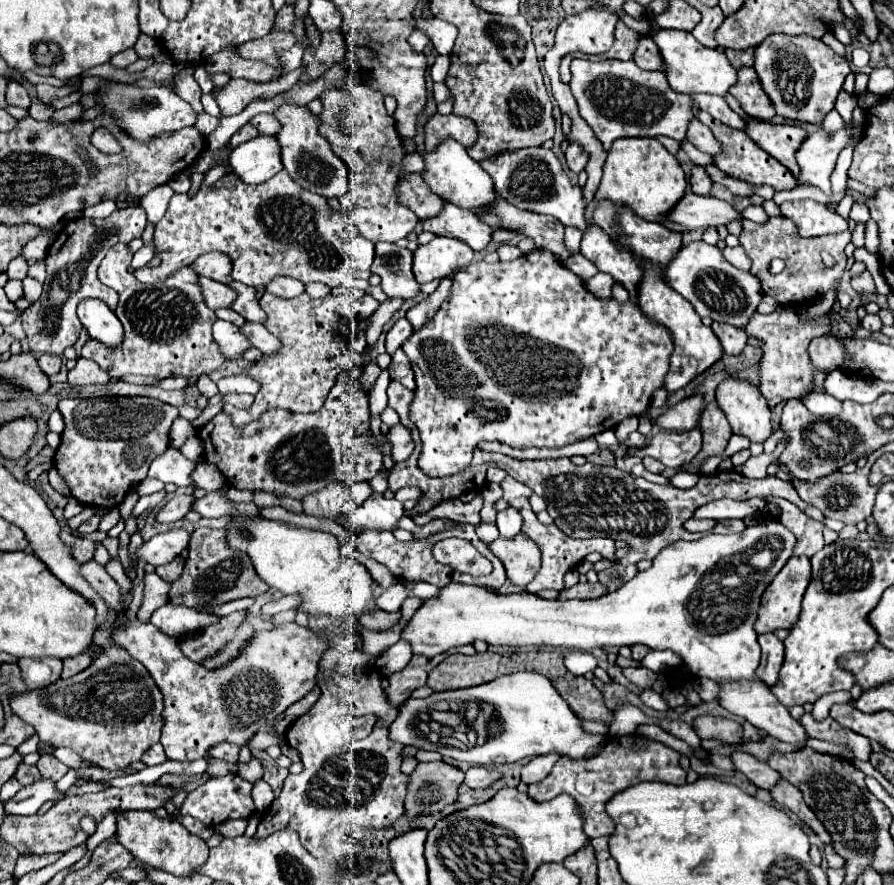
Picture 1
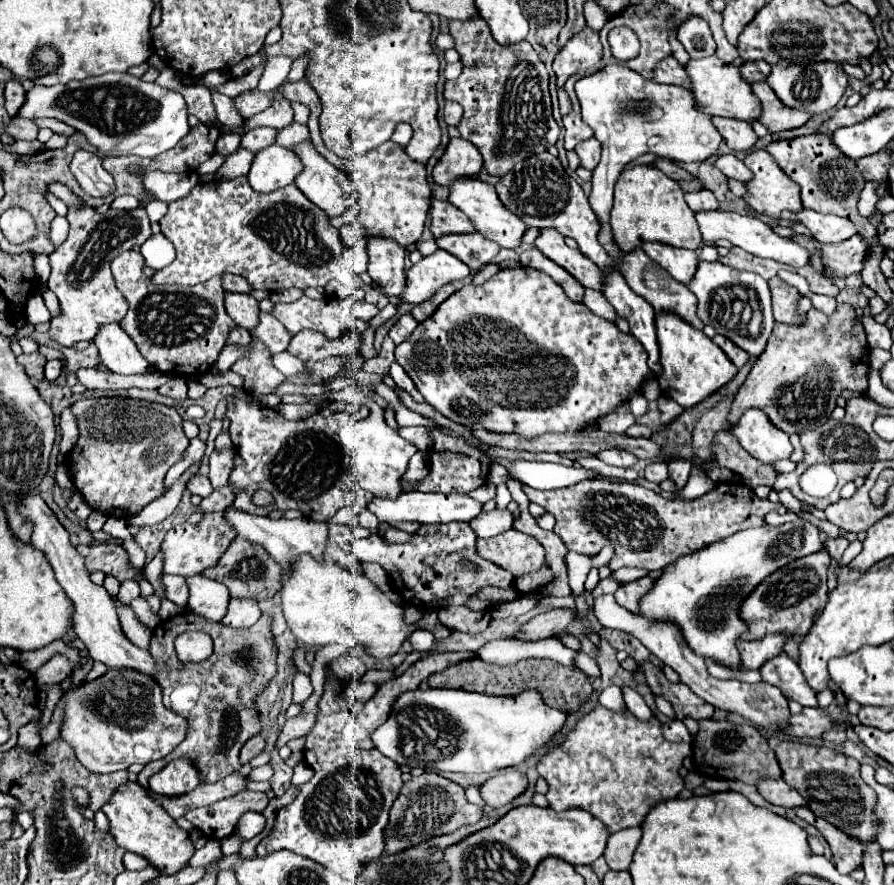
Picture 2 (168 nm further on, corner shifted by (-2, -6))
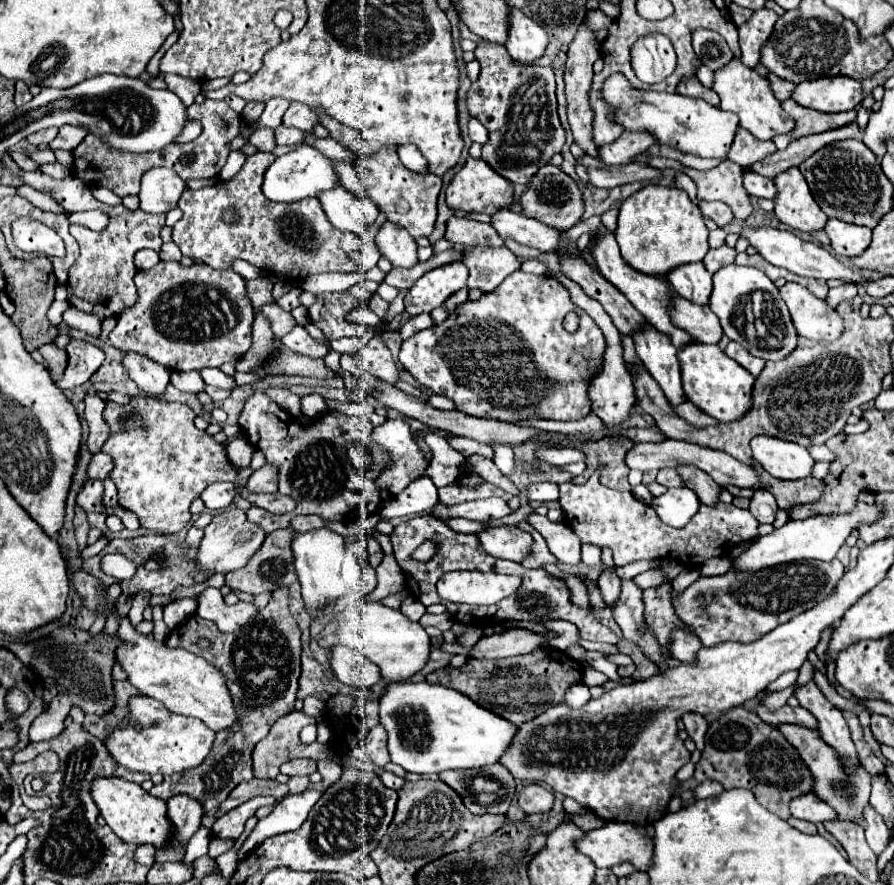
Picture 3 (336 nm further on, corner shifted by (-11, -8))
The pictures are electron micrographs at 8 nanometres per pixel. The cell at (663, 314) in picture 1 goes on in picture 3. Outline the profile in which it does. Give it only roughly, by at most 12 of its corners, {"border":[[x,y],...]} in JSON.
{"border":[[719,346],[679,350],[689,402],[719,422],[753,406],[755,378]]}

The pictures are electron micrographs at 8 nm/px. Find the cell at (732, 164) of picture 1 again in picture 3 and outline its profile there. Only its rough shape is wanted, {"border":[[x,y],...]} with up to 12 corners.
{"border":[[799,168],[773,182],[775,214],[799,232],[825,228]]}

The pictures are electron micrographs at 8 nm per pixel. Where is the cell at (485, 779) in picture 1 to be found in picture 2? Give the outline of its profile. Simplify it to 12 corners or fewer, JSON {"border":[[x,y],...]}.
{"border":[[508,770],[480,786],[488,806],[502,808],[528,786],[526,774]]}

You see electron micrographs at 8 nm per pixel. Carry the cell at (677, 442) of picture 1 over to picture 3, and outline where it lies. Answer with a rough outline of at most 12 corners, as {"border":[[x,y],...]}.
{"border":[[689,488],[667,490],[651,508],[667,526],[683,528],[697,514]]}

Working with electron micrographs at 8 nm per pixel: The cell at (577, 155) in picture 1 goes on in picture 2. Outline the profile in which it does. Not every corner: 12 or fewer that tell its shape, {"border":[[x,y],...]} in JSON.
{"border":[[596,138],[580,142],[576,150],[580,166],[594,170],[600,160]]}

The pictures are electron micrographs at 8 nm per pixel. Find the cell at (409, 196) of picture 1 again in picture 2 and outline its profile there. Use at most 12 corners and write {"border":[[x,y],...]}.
{"border":[[432,198],[430,232],[474,232],[464,212],[450,202]]}

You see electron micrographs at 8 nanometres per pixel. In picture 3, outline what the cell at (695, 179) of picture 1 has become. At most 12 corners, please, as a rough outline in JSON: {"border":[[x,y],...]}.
{"border":[[701,202],[705,216],[719,228],[733,220],[731,208],[723,202]]}

